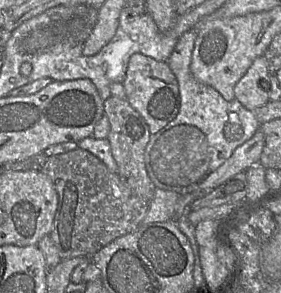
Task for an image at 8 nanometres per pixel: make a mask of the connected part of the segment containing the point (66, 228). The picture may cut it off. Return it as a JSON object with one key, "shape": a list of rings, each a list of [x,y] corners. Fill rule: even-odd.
{"shape":[[[77,148],[49,156],[41,171],[50,177],[59,197],[49,235],[62,260],[91,257],[116,238],[134,232],[142,225],[149,202],[136,195],[117,172],[111,172],[91,152]]]}

